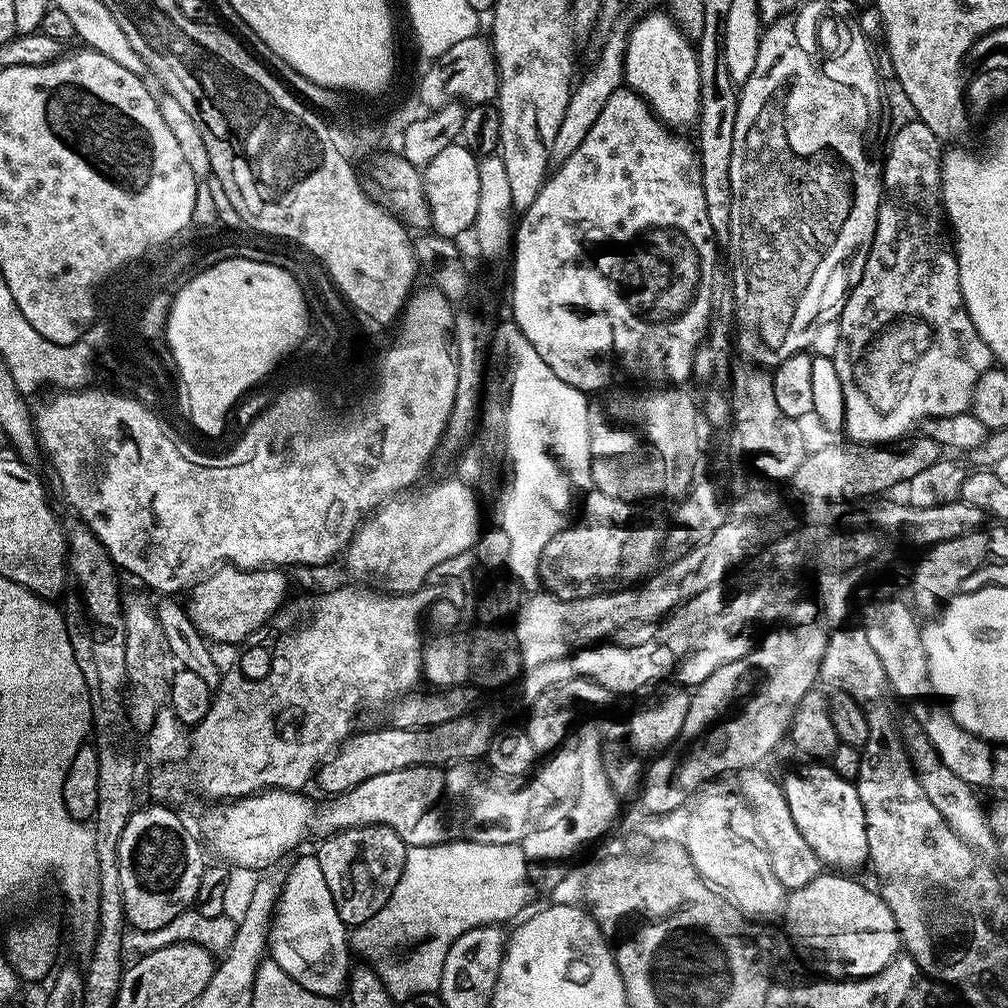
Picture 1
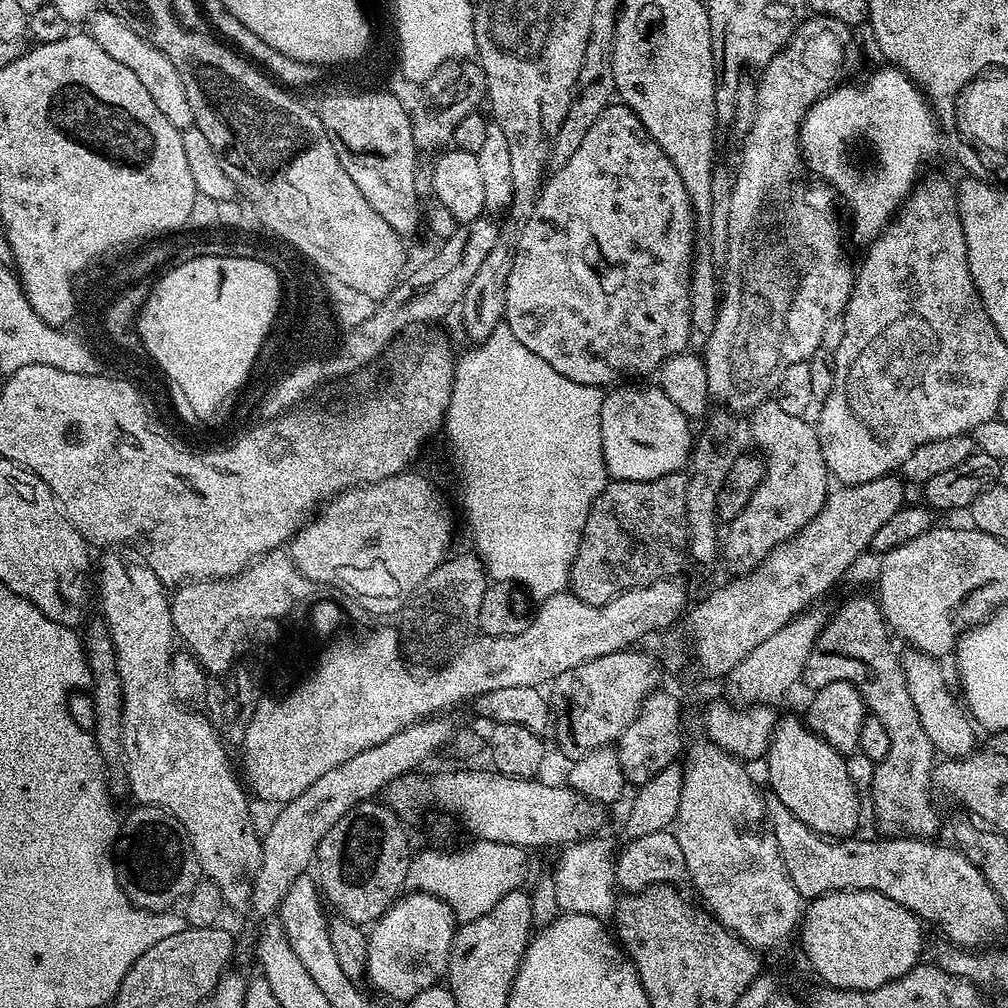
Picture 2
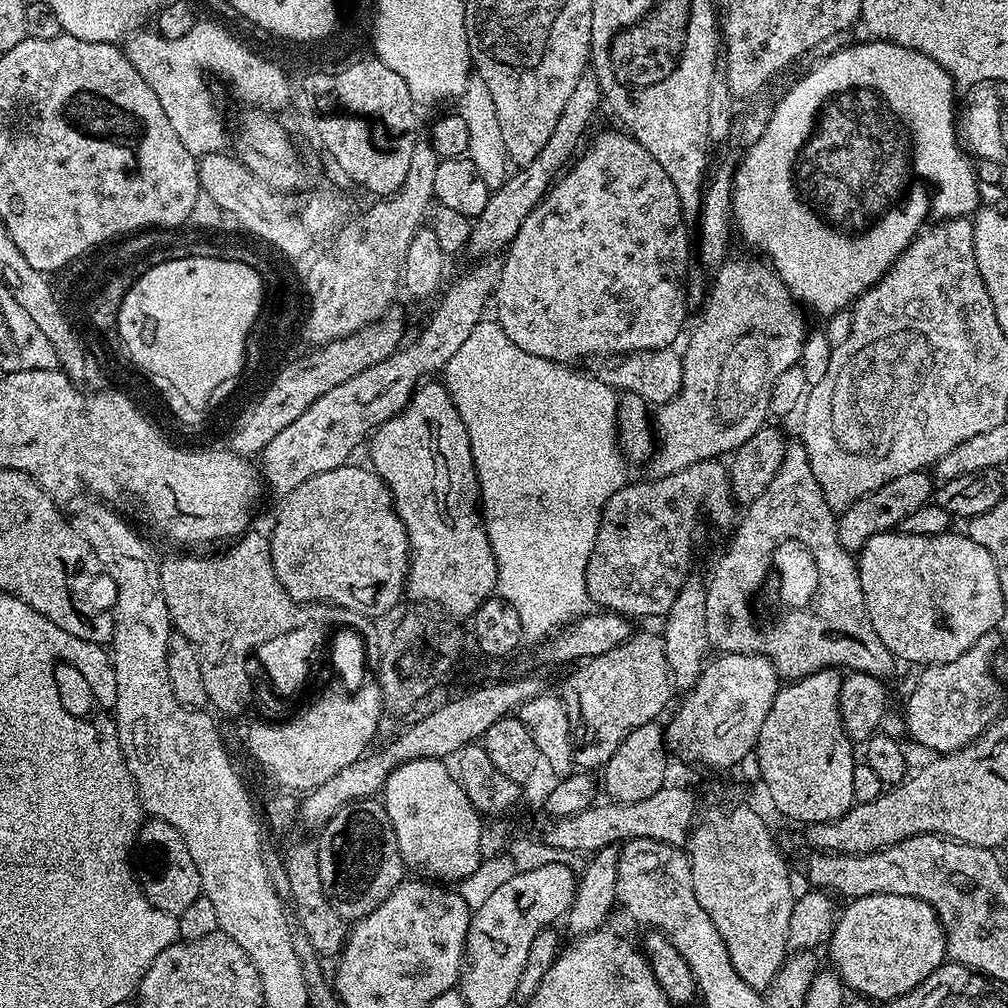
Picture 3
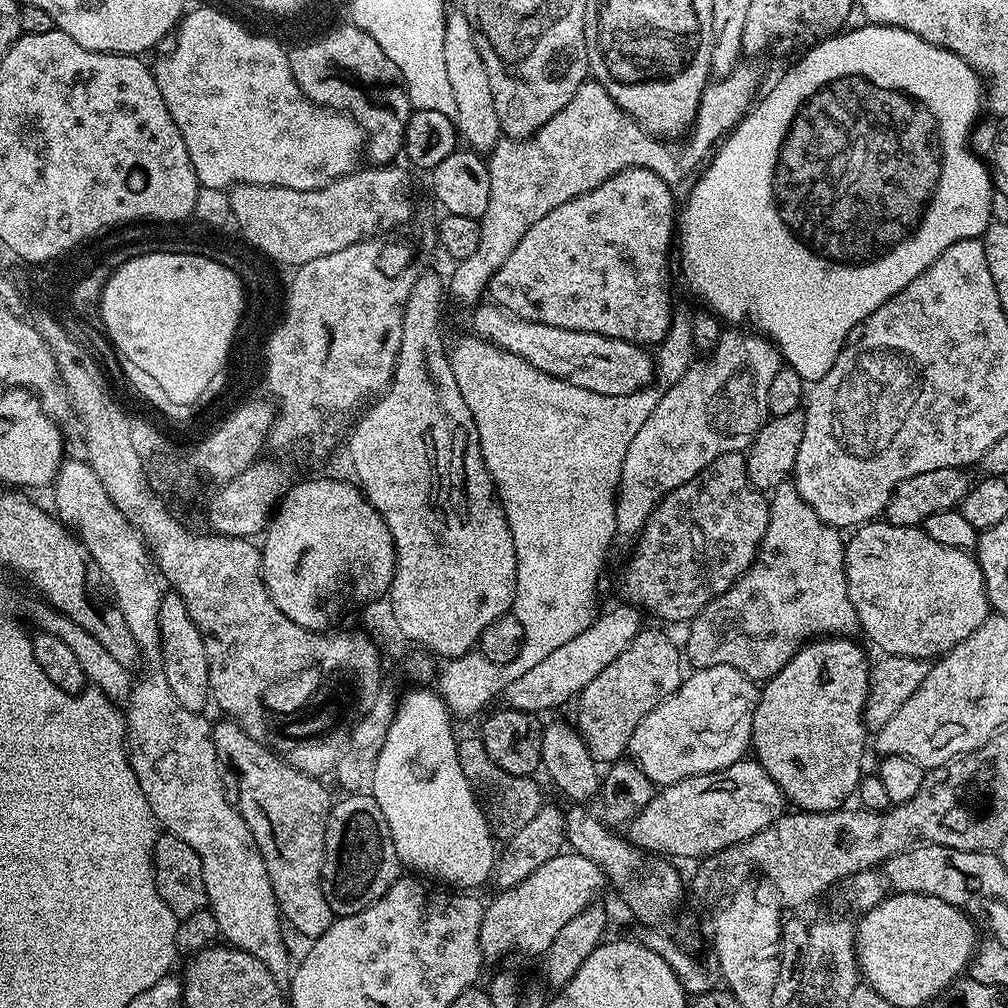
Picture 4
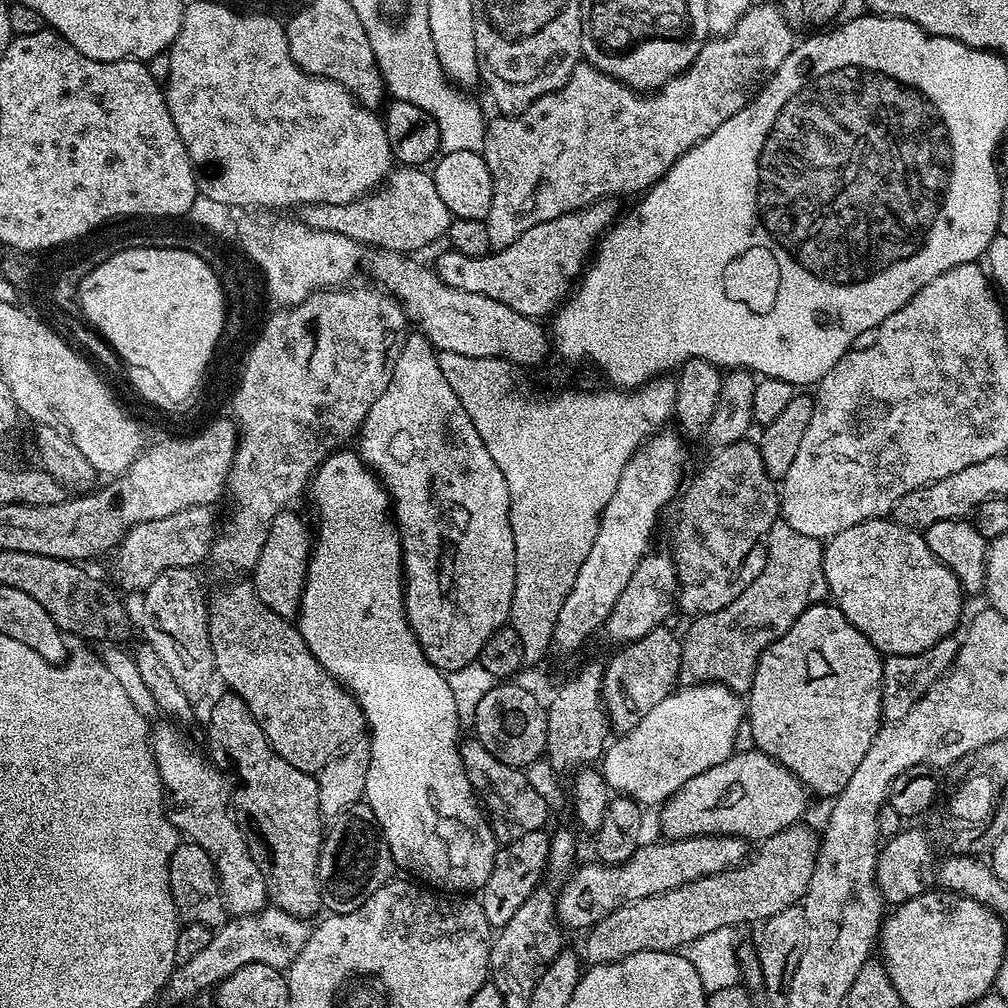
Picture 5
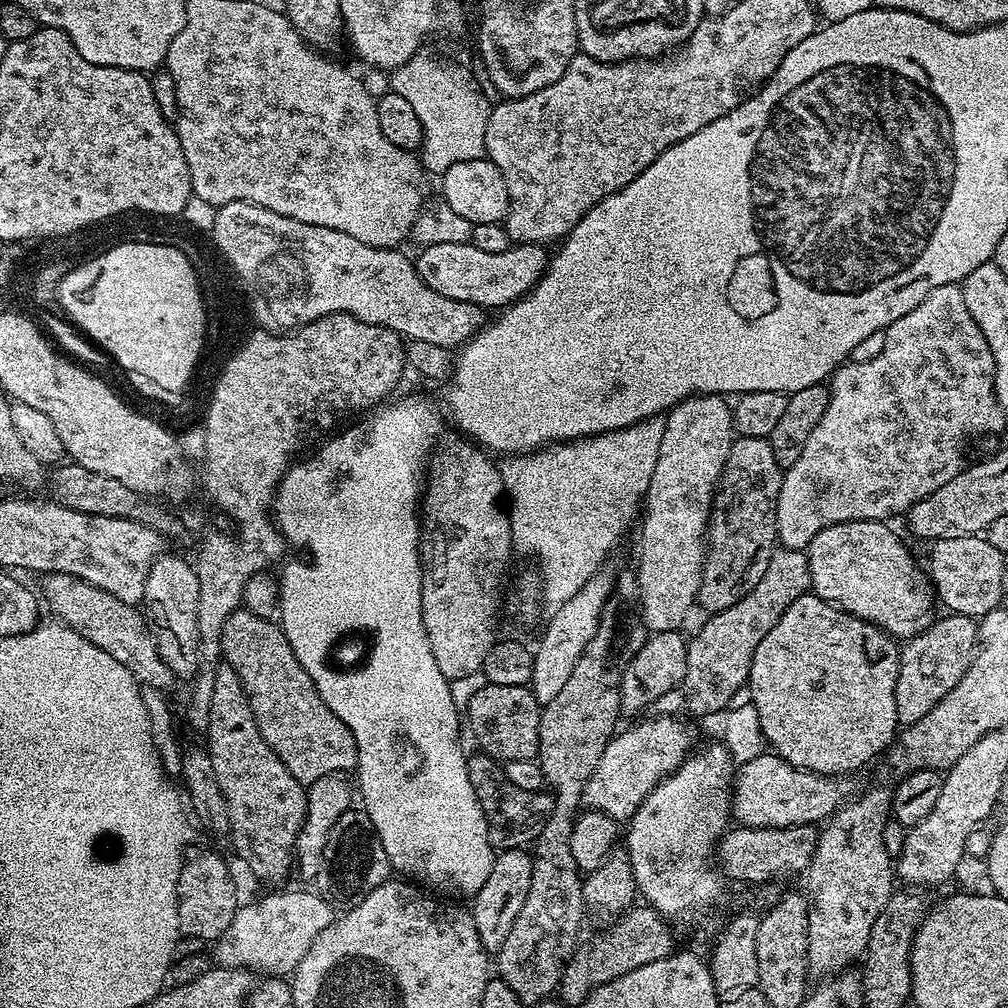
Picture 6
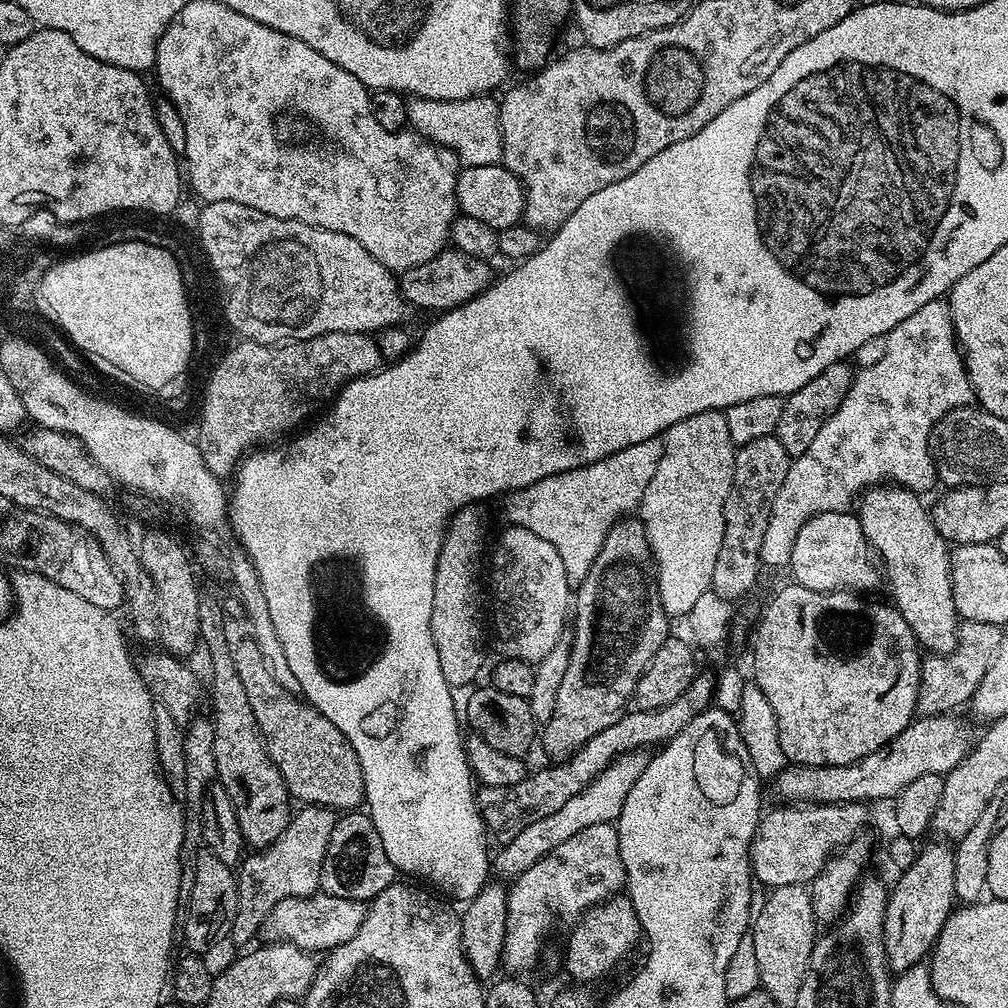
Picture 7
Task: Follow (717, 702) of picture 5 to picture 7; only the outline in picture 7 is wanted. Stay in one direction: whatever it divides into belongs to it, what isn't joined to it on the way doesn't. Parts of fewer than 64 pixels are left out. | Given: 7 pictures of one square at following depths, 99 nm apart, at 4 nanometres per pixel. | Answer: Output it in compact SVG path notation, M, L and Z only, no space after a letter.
M647 751L628 752L625 756L619 756L612 760L602 774L598 774L584 787L581 792L574 794L572 798L567 799L563 807L559 807L554 814L549 814L546 818L541 818L538 822L533 822L526 826L524 830L513 841L505 843L500 848L501 852L491 857L490 872L493 877L515 878L521 876L534 862L541 860L546 854L550 854L566 838L574 838L578 830L586 830L586 826L598 826L614 822L620 816L622 806L626 802L626 794L630 794L630 786L638 782L642 770L648 765L650 756Z

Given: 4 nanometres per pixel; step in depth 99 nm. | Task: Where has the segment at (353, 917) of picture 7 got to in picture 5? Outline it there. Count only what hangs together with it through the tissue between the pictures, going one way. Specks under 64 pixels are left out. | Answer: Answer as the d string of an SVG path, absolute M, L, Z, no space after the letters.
M266 906L261 912L252 916L238 916L229 919L213 931L210 943L190 962L181 964L172 970L172 976L164 985L162 1000L168 1004L182 1004L192 1000L199 992L211 989L225 980L234 970L242 970L242 966L250 966L254 962L262 962L266 966L274 966L281 970L298 958L302 946L306 946L310 924L307 919L286 914L281 908Z

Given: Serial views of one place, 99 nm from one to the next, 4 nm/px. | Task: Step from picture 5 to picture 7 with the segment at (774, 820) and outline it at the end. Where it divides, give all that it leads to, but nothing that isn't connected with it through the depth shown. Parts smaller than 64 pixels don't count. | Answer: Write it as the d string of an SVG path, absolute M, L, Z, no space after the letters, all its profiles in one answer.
M941 714L939 716L920 716L907 724L900 733L886 746L874 750L874 754L866 754L866 758L858 758L858 762L850 762L846 766L787 766L774 777L776 792L784 802L799 802L801 804L864 804L868 800L888 800L900 795L910 782L922 778L922 774L938 774L954 770L968 756L974 745L972 728L964 720L959 720L956 714Z

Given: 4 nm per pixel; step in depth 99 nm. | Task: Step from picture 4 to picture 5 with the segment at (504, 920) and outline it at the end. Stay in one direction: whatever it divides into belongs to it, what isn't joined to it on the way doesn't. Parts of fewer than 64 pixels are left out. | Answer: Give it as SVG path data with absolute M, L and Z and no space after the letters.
M692 836L689 840L668 840L664 844L641 843L625 864L609 866L599 862L581 863L572 875L559 885L556 918L561 925L587 930L602 918L630 902L674 890L703 876L737 868L749 855L750 848L738 836Z

